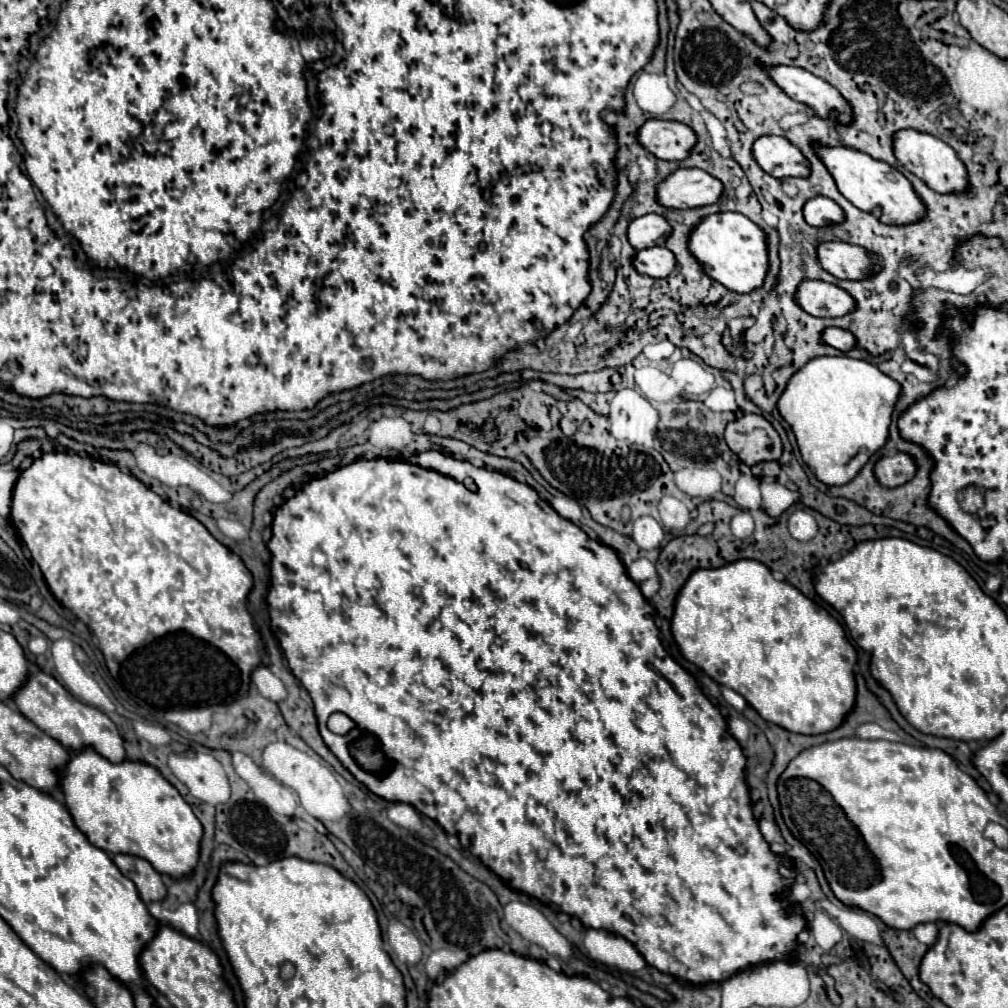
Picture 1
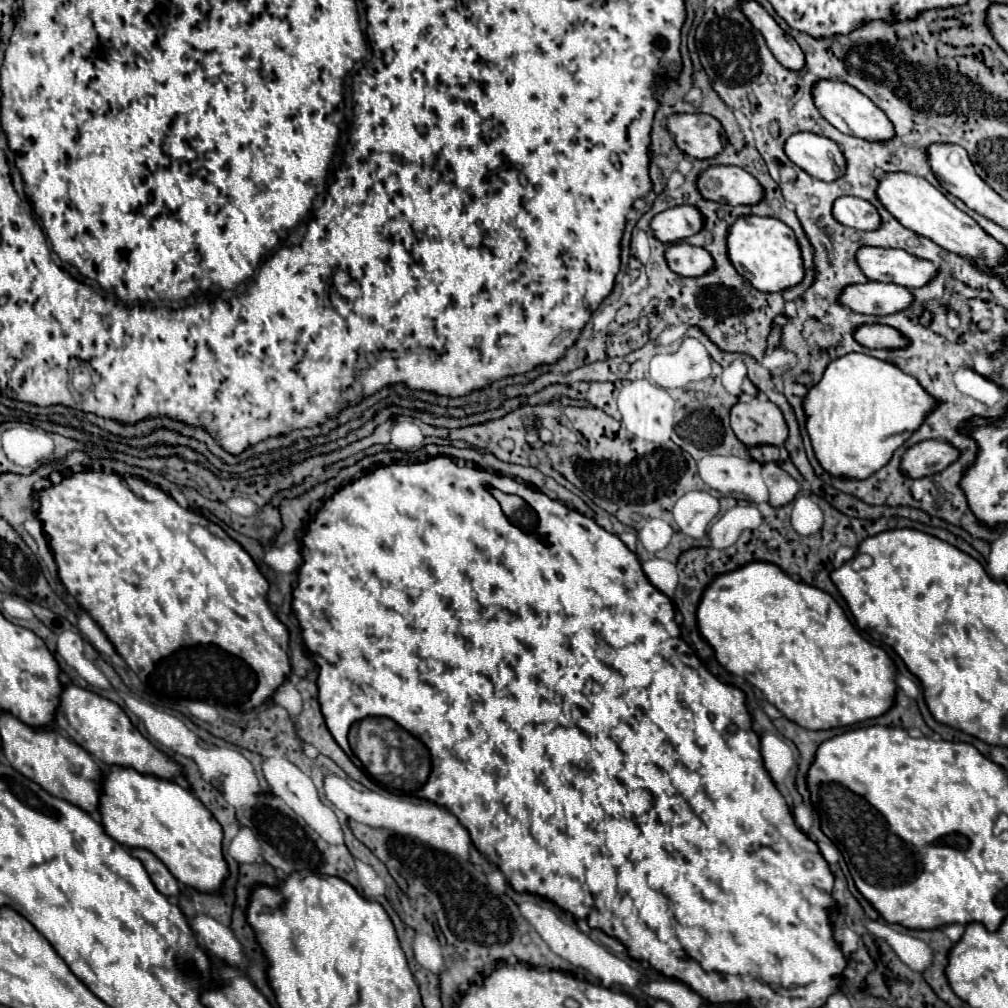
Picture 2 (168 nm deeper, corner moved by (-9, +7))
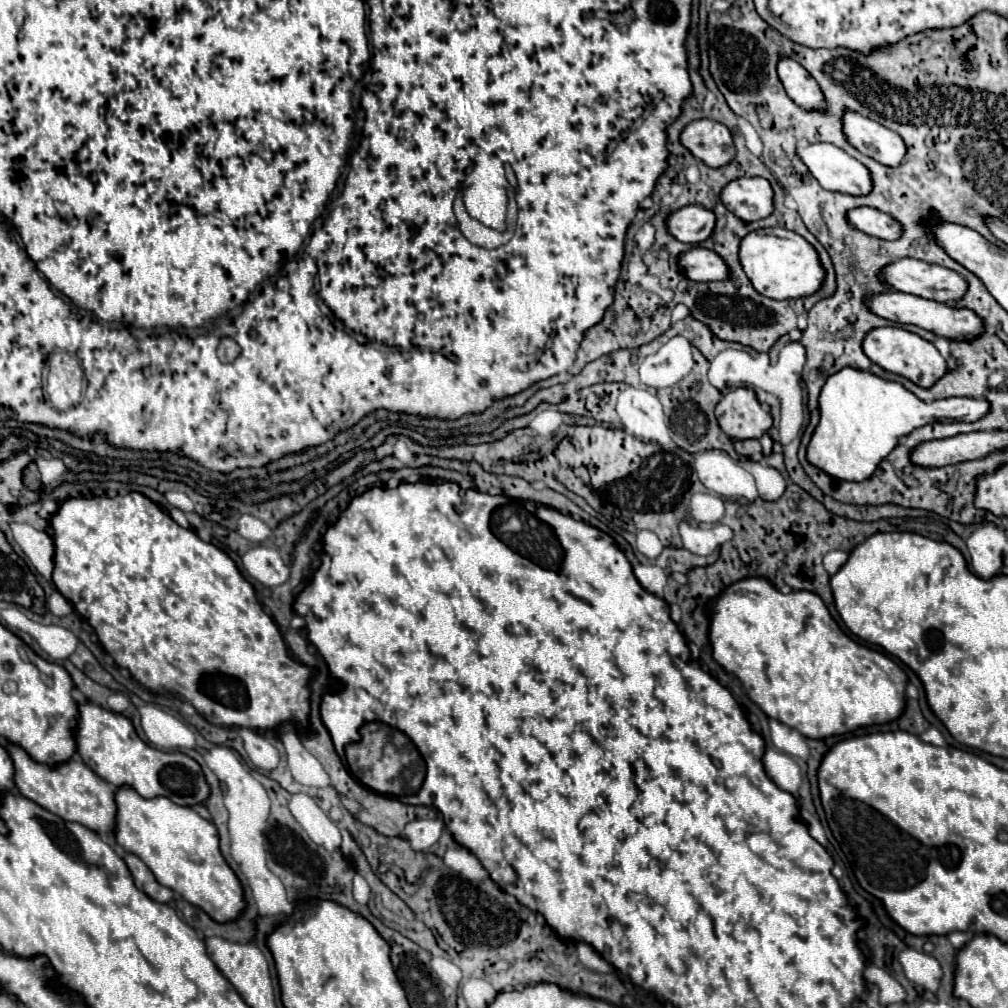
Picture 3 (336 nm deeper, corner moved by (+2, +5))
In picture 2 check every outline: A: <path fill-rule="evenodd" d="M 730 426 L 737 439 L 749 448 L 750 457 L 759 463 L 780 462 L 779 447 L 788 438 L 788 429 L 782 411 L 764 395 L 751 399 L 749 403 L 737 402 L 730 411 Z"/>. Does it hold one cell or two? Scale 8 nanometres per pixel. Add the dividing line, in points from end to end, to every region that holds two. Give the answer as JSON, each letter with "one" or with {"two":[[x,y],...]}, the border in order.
{"A":{"two":[[748,447],[756,444],[775,444],[778,447]]}}

